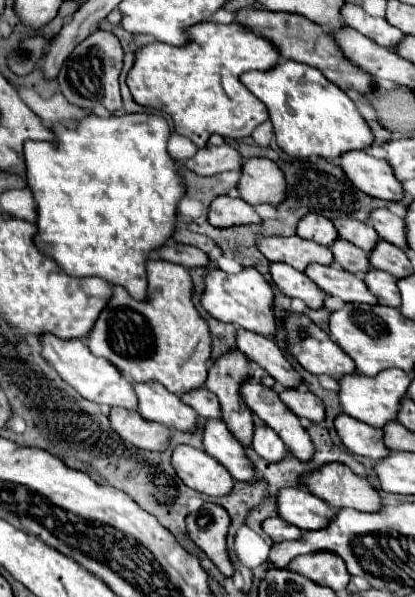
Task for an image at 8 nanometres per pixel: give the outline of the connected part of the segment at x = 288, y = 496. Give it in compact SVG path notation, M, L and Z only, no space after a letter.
M282 488L278 494L280 516L300 530L320 530L332 522L336 510L304 488Z

